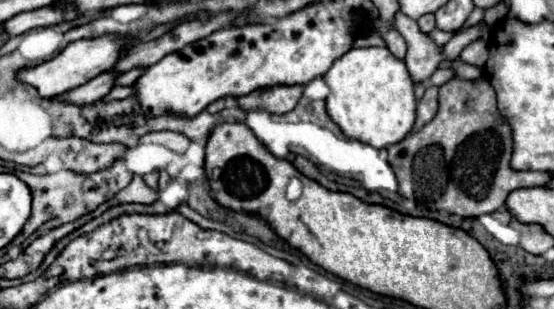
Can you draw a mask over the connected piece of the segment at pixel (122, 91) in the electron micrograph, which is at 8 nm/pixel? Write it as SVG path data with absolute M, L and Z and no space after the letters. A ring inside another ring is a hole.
M118 85L118 87L114 87L104 99L106 99L106 101L112 101L112 99L126 99L126 97L130 97L134 91L136 91L136 85L130 85L130 87Z

